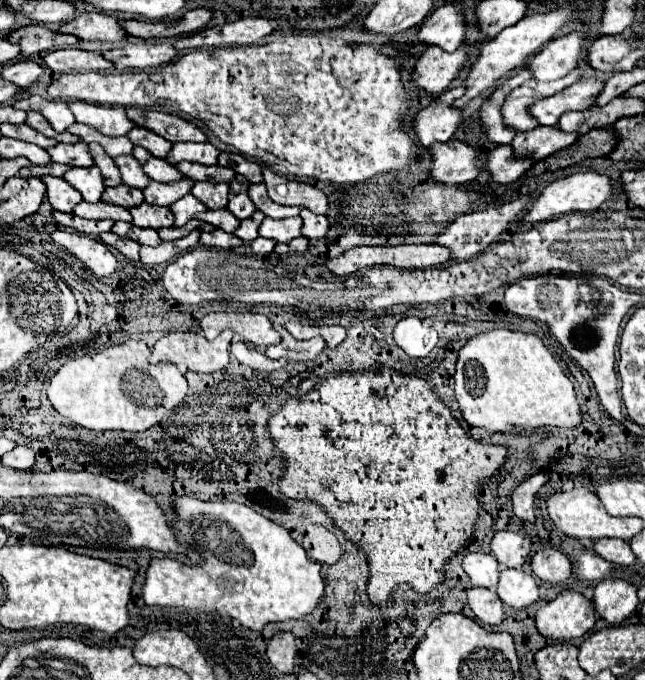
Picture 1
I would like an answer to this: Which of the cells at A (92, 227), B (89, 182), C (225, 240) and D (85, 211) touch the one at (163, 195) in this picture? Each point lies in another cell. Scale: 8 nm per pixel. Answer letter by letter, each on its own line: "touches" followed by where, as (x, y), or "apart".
A: apart
B: apart
C: apart
D: apart

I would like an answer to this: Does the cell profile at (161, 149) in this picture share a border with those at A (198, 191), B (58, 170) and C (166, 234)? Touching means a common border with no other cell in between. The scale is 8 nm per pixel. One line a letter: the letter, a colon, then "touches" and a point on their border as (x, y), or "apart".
A: apart
B: apart
C: apart

